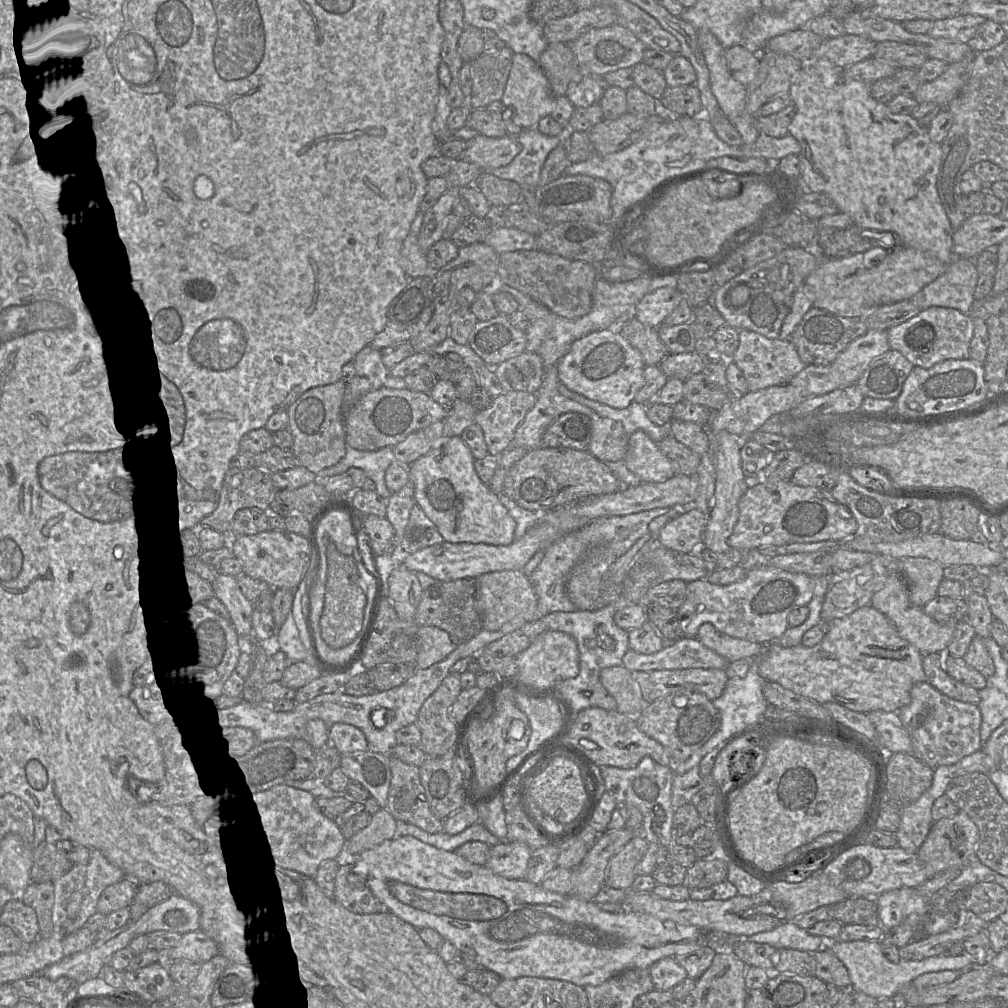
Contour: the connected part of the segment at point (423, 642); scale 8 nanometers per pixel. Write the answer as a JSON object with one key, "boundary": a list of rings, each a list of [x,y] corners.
{"boundary":[[[420,626],[419,639],[420,650],[416,665],[421,669],[442,661],[456,647],[446,631],[434,626]]]}

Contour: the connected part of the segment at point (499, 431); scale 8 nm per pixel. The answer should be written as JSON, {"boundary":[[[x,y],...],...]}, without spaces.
{"boundary":[[[505,391],[489,407],[476,413],[475,423],[483,431],[489,454],[500,456],[512,445],[517,428],[535,401],[535,393]]]}

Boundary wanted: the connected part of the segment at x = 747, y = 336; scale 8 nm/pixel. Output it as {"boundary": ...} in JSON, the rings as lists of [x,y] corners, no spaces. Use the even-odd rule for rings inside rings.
{"boundary":[[[747,329],[740,330],[739,337],[739,346],[728,360],[733,361],[743,372],[749,391],[789,384],[790,380],[807,366],[800,359],[790,339],[771,339]]]}

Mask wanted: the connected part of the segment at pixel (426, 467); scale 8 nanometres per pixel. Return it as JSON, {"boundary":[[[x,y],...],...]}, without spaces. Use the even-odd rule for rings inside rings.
{"boundary":[[[461,436],[431,449],[409,468],[415,485],[415,502],[436,525],[444,541],[509,545],[515,540],[516,522],[499,496],[484,484],[475,470],[475,458]]]}

